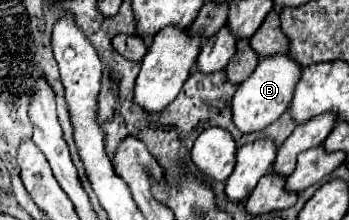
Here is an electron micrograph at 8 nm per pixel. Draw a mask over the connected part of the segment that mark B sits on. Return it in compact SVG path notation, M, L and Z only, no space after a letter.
M286 54L282 56L268 56L258 62L256 70L238 86L232 98L232 120L236 128L244 134L252 134L264 130L268 124L278 120L292 100L292 92L296 82L300 80L302 68L294 64Z

